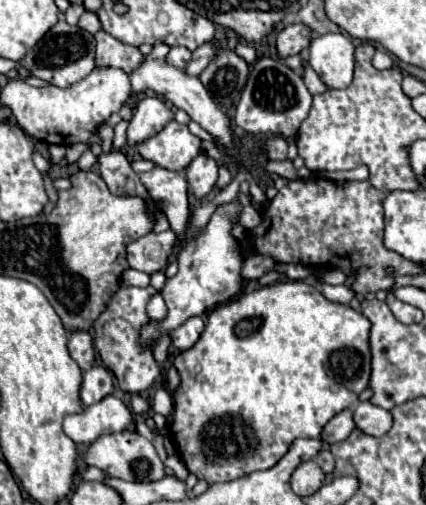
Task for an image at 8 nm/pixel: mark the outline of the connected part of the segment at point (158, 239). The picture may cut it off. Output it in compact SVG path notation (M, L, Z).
M172 230L152 234L130 242L126 246L126 258L130 268L152 274L158 270L164 270L168 264L168 256L172 254L172 246L176 242L176 234Z

